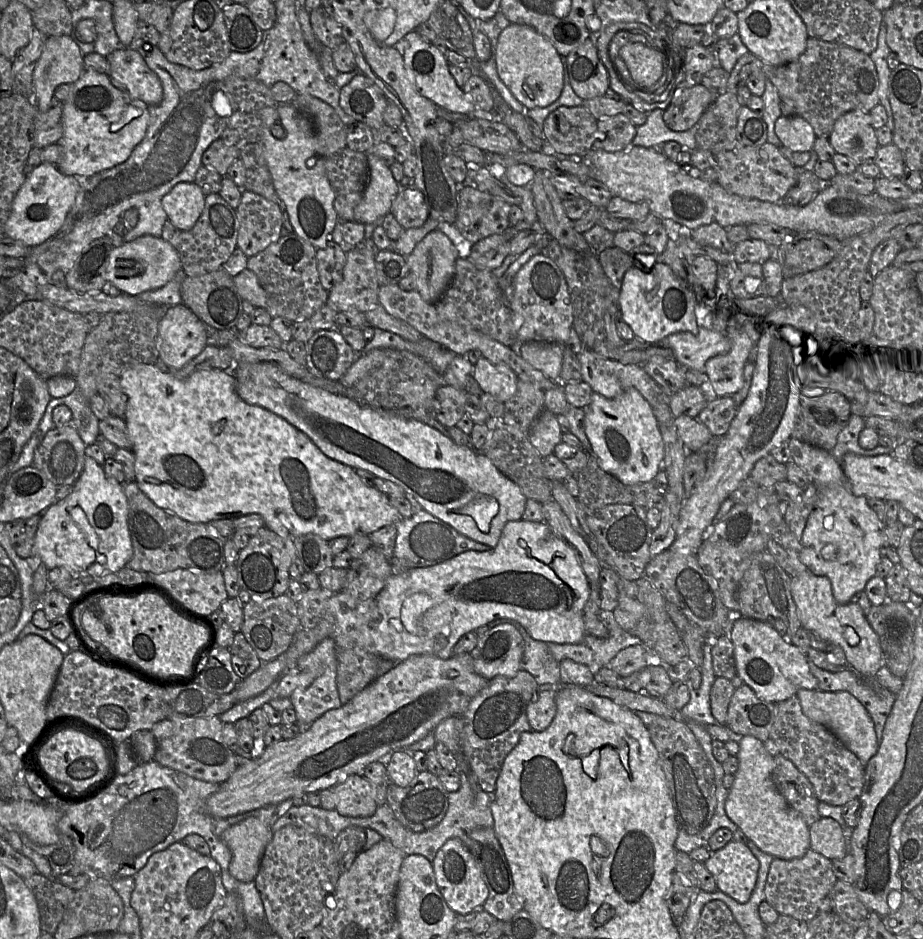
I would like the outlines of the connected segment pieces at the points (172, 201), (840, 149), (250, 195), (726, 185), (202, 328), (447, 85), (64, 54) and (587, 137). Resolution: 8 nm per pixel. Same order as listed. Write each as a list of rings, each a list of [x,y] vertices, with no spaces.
[[[195,182],[177,183],[163,198],[168,220],[179,230],[192,229],[201,216],[205,195]]]
[[[852,110],[834,123],[829,142],[836,153],[851,159],[857,166],[874,160],[879,147],[870,113]]]
[[[243,189],[239,206],[235,209],[239,221],[237,246],[249,258],[266,249],[281,238],[283,207],[263,196]]]
[[[738,142],[733,149],[714,156],[713,169],[717,173],[717,183],[727,192],[742,198],[781,203],[798,181],[800,169],[793,166],[776,146],[768,142],[758,147]]]
[[[184,304],[167,307],[159,323],[159,358],[170,371],[183,369],[208,344],[208,327]]]
[[[415,31],[408,33],[404,40],[406,41],[406,48],[402,54],[404,68],[412,86],[418,93],[432,100],[440,108],[462,114],[473,114],[477,108],[463,89],[456,84],[449,71],[449,62],[445,55]]]
[[[72,36],[48,37],[33,73],[32,99],[38,111],[48,110],[57,86],[76,82],[84,70],[84,54]]]
[[[560,106],[544,121],[545,141],[560,154],[583,156],[593,149],[597,123],[584,106]]]

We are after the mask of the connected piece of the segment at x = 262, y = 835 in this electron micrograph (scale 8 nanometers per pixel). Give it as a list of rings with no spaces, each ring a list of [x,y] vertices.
[[[249,817],[226,829],[221,838],[231,852],[229,873],[238,881],[254,881],[272,830],[261,820]]]

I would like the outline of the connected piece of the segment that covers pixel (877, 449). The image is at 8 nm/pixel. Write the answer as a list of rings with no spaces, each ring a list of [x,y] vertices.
[[[851,413],[846,425],[839,432],[837,443],[831,451],[831,455],[841,464],[845,454],[854,453],[864,456],[876,456],[880,454],[891,454],[892,448],[876,445],[872,449],[864,449],[858,443],[860,431],[865,427],[864,418]]]

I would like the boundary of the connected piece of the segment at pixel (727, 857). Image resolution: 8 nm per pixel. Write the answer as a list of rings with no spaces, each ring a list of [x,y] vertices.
[[[731,840],[725,847],[711,852],[710,858],[703,864],[714,876],[718,890],[724,892],[739,903],[744,904],[748,902],[757,882],[760,863],[745,843]]]

